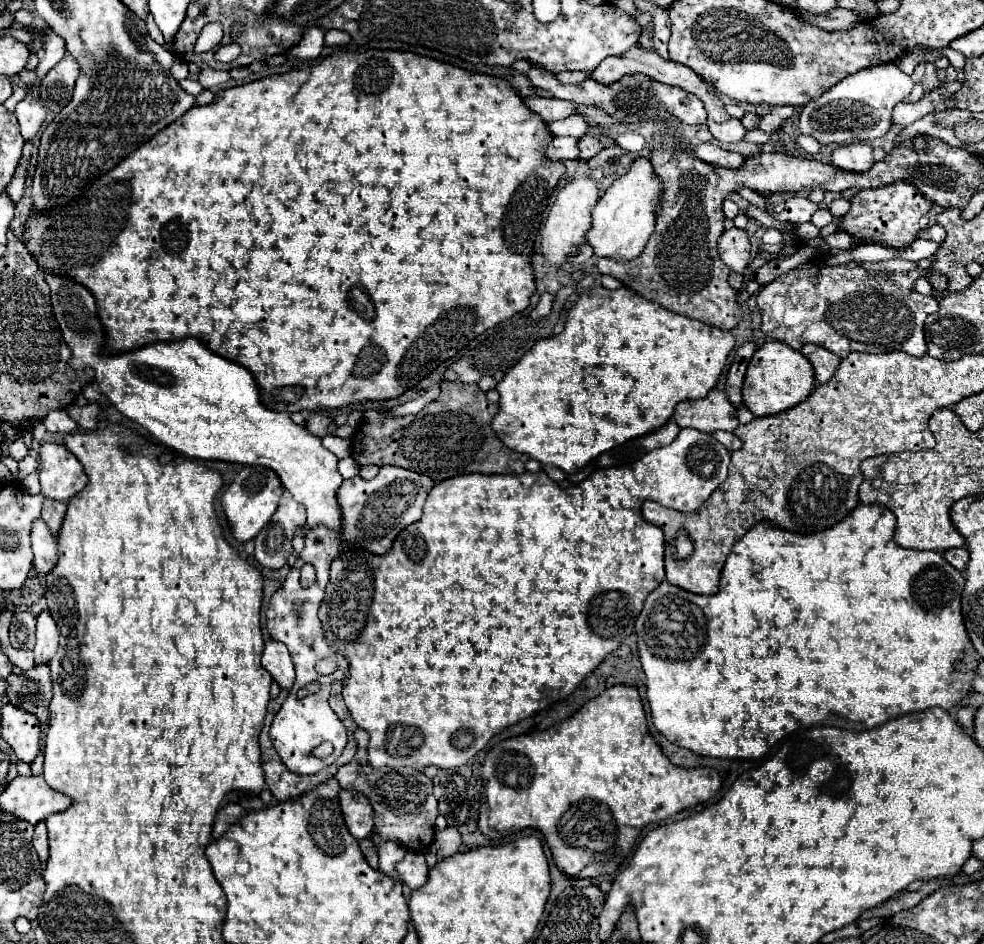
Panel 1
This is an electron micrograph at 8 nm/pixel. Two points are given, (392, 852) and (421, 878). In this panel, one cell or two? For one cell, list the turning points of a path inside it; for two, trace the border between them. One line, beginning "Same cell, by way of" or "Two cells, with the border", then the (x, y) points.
Two cells, with the border (400, 881), (400, 874), (399, 872), (397, 872), (396, 865), (399, 862), (401, 862), (401, 860), (403, 860), (408, 850)

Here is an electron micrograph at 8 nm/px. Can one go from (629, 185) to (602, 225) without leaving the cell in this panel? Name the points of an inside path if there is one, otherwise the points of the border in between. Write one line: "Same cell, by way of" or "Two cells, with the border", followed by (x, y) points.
Same cell, by way of (608, 216)

